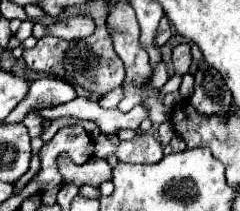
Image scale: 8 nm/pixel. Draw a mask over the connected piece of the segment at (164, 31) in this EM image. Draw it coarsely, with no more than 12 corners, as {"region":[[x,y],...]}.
{"region":[[164,17],[158,25],[154,43],[162,47],[172,37],[168,19]]}

